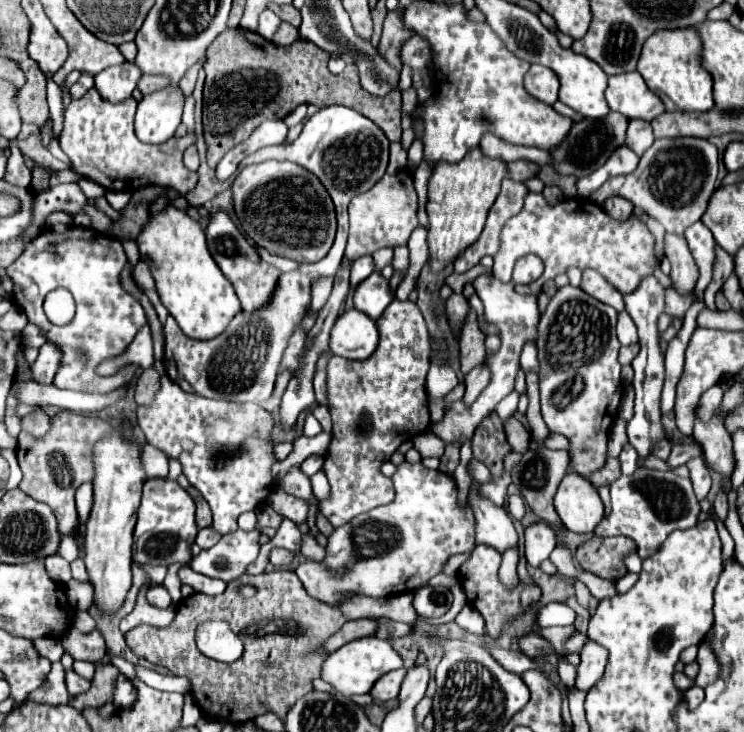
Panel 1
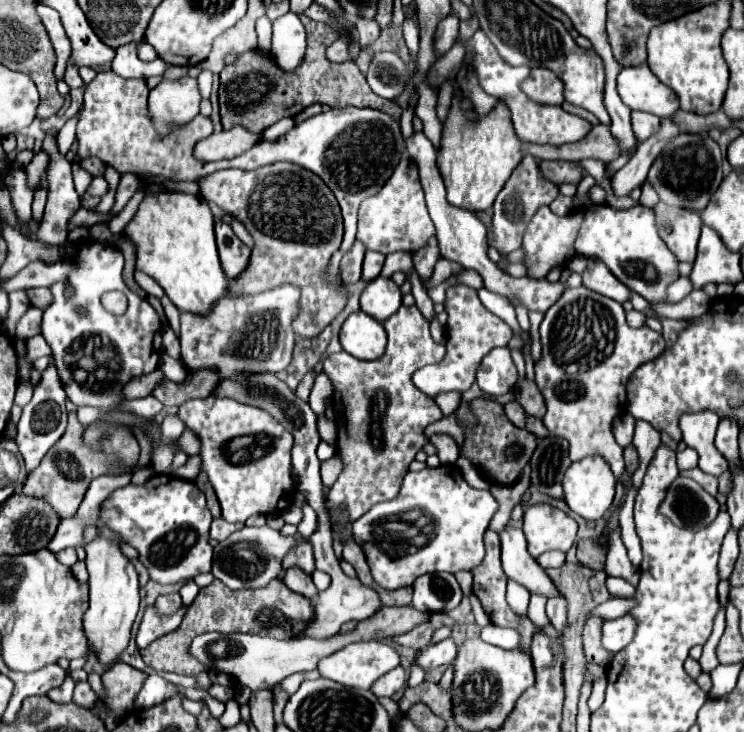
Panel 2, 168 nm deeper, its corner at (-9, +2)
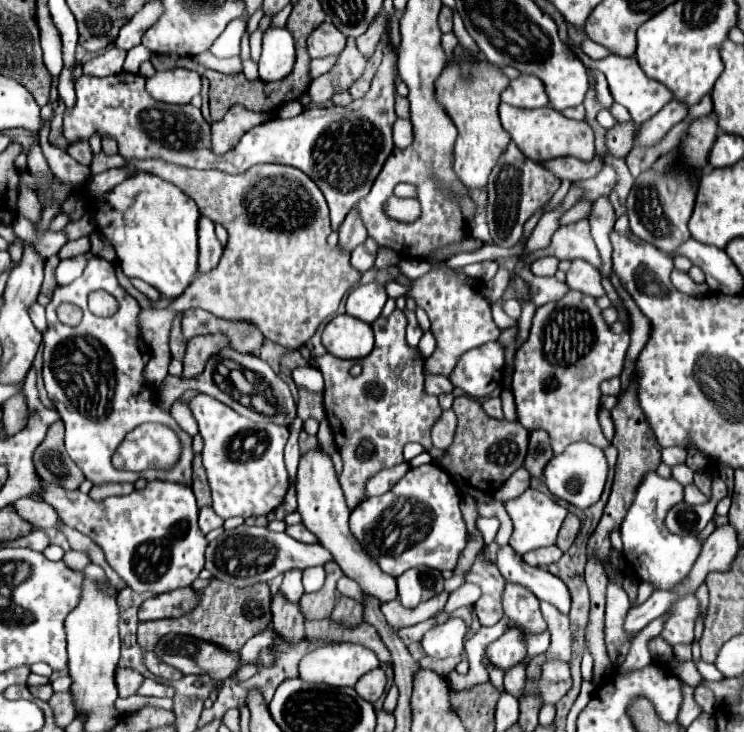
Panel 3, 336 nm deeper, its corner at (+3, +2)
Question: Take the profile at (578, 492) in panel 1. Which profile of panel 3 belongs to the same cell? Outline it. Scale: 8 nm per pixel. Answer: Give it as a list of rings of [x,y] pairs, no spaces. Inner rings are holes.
[[[588,442],[570,444],[568,450],[564,450],[560,456],[554,456],[550,464],[544,468],[544,480],[548,490],[558,498],[568,500],[576,508],[588,508],[600,500],[606,476],[608,476],[608,464],[604,452]]]

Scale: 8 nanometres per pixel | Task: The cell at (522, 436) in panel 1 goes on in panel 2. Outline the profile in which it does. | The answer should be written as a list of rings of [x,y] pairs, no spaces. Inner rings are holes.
[[[508,402],[504,406],[504,412],[508,416],[508,420],[516,426],[516,428],[526,428],[526,412],[518,402]]]

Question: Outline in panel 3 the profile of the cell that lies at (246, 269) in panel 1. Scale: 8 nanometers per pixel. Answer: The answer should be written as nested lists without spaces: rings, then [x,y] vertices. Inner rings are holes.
[[[206,216],[198,220],[198,272],[208,272],[220,260],[224,248],[214,234],[214,222]]]

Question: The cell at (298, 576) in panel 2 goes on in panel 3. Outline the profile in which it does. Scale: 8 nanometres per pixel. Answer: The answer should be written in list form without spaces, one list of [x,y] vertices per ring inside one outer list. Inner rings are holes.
[[[276,594],[272,602],[272,626],[290,646],[296,646],[304,640],[304,616],[300,606],[286,602],[280,594]]]

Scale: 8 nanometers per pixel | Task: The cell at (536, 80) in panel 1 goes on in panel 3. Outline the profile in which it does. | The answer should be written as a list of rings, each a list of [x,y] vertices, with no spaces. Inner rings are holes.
[[[522,74],[520,78],[512,80],[502,92],[502,102],[516,108],[542,108],[548,104],[548,96],[542,80]]]

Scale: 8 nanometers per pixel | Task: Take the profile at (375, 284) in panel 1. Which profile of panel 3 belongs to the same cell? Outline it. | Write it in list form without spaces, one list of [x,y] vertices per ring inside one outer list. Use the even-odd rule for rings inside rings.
[[[370,282],[370,284],[360,284],[356,286],[350,294],[348,294],[348,300],[346,300],[346,314],[362,320],[362,322],[368,322],[372,324],[384,304],[386,304],[386,290],[384,286],[376,284],[376,282]]]

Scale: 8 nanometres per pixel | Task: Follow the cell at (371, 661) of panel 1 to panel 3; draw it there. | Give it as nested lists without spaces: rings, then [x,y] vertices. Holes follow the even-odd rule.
[[[324,644],[300,660],[300,678],[328,686],[354,686],[360,676],[380,666],[376,654],[360,644]]]

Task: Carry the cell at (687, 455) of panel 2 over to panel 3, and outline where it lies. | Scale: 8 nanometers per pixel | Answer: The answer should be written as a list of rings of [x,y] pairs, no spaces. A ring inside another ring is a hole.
[[[678,464],[672,468],[672,478],[676,478],[680,484],[692,484],[692,478],[694,478],[694,472],[692,468],[688,468],[686,464]]]

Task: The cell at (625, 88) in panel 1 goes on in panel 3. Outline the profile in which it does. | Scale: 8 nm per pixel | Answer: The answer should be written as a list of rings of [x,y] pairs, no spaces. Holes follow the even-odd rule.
[[[571,47],[571,49],[586,67],[591,69],[596,68],[600,70],[600,72],[604,72],[614,102],[622,104],[622,106],[630,112],[632,120],[634,120],[638,126],[640,126],[642,122],[646,122],[648,118],[652,118],[656,112],[660,112],[660,110],[674,98],[672,92],[670,92],[664,84],[660,84],[658,80],[652,80],[652,78],[648,78],[648,76],[644,74],[644,70],[640,68],[640,64],[638,64],[638,60],[636,60],[634,56],[630,56],[630,58],[620,58],[620,56],[614,56],[614,54],[612,54],[612,56],[604,58],[604,60],[593,60],[584,54],[580,48]]]

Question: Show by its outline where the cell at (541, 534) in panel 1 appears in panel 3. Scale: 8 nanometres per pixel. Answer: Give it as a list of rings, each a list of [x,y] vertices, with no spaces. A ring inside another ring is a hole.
[[[528,488],[526,492],[522,492],[520,496],[506,500],[506,512],[514,522],[514,532],[510,538],[510,546],[518,552],[518,554],[526,554],[530,550],[542,548],[542,546],[552,546],[556,544],[556,536],[558,530],[568,514],[568,510],[564,506],[560,506],[552,496],[542,494],[540,490]]]

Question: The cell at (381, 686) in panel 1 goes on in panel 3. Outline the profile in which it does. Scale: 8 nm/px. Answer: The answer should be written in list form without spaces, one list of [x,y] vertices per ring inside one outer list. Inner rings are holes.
[[[376,668],[368,674],[364,674],[358,682],[356,682],[356,692],[368,700],[368,702],[376,702],[382,692],[386,688],[386,676],[384,676],[384,670],[382,668]]]

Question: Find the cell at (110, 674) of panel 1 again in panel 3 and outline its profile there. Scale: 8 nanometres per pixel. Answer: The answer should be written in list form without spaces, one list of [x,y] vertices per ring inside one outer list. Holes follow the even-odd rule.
[[[118,668],[116,670],[116,686],[118,686],[120,698],[128,698],[128,696],[136,694],[142,680],[144,680],[144,676],[140,672],[130,670],[130,668]]]

